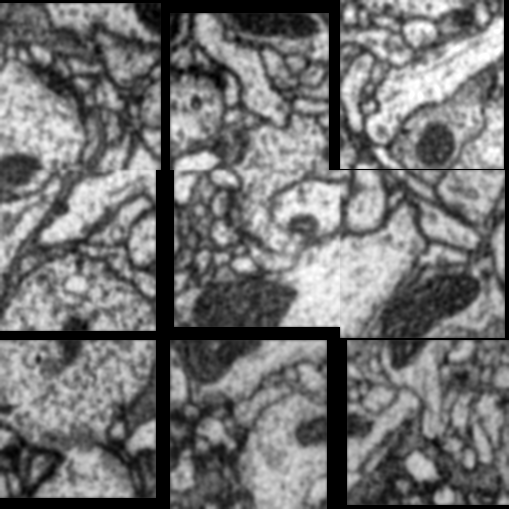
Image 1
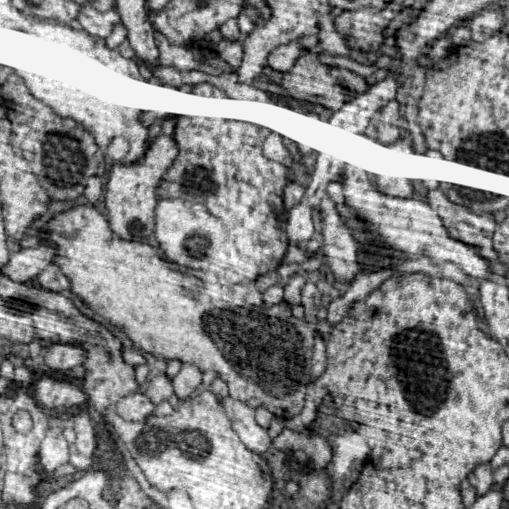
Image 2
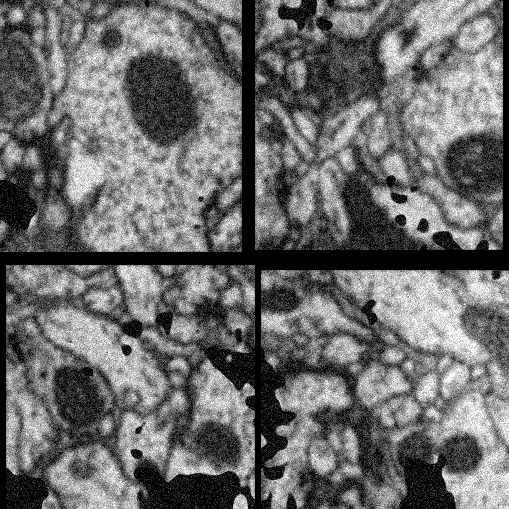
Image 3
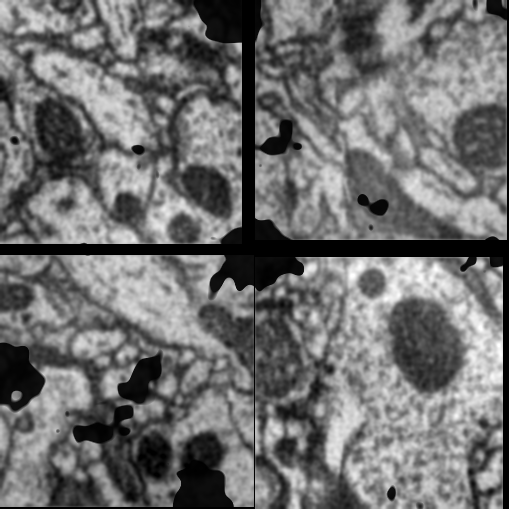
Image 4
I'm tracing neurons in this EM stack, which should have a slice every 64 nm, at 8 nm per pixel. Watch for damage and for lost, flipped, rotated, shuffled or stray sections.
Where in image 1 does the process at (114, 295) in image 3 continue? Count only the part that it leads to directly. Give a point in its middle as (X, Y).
(420, 34)

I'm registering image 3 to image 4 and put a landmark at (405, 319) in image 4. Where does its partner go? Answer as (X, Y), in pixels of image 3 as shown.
(144, 74)

